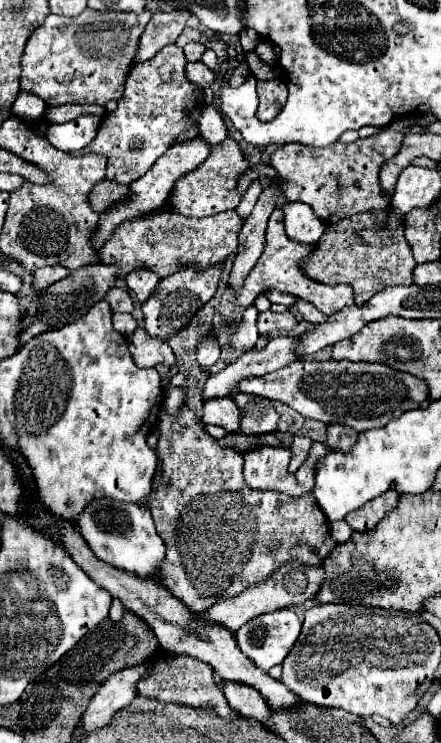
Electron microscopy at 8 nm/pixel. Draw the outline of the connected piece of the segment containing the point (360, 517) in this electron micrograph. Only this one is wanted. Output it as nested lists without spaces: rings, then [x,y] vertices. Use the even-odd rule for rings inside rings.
[[[388,490],[386,494],[370,500],[366,506],[350,512],[346,516],[346,522],[352,526],[352,530],[368,530],[376,526],[396,506],[396,500],[398,500],[398,494]]]

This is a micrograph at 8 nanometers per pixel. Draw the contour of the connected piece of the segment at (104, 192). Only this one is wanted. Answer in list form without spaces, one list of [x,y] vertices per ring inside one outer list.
[[[98,182],[92,192],[90,192],[90,204],[92,210],[102,214],[104,210],[108,210],[112,204],[116,204],[118,200],[124,198],[124,194],[128,194],[128,186],[120,186],[116,182]]]

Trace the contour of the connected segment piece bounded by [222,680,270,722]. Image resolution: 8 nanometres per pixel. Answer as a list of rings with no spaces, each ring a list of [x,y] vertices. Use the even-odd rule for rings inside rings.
[[[228,680],[222,682],[222,692],[234,712],[240,712],[246,718],[254,718],[260,722],[266,722],[270,718],[268,704],[264,704],[264,698],[254,688],[248,688],[246,684],[228,684]]]

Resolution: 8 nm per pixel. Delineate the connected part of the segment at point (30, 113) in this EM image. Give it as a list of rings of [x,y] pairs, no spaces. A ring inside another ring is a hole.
[[[20,92],[14,106],[12,106],[12,112],[20,118],[26,118],[26,120],[36,120],[42,116],[42,112],[46,110],[46,104],[44,100],[40,100],[38,96],[32,96],[28,92]]]

